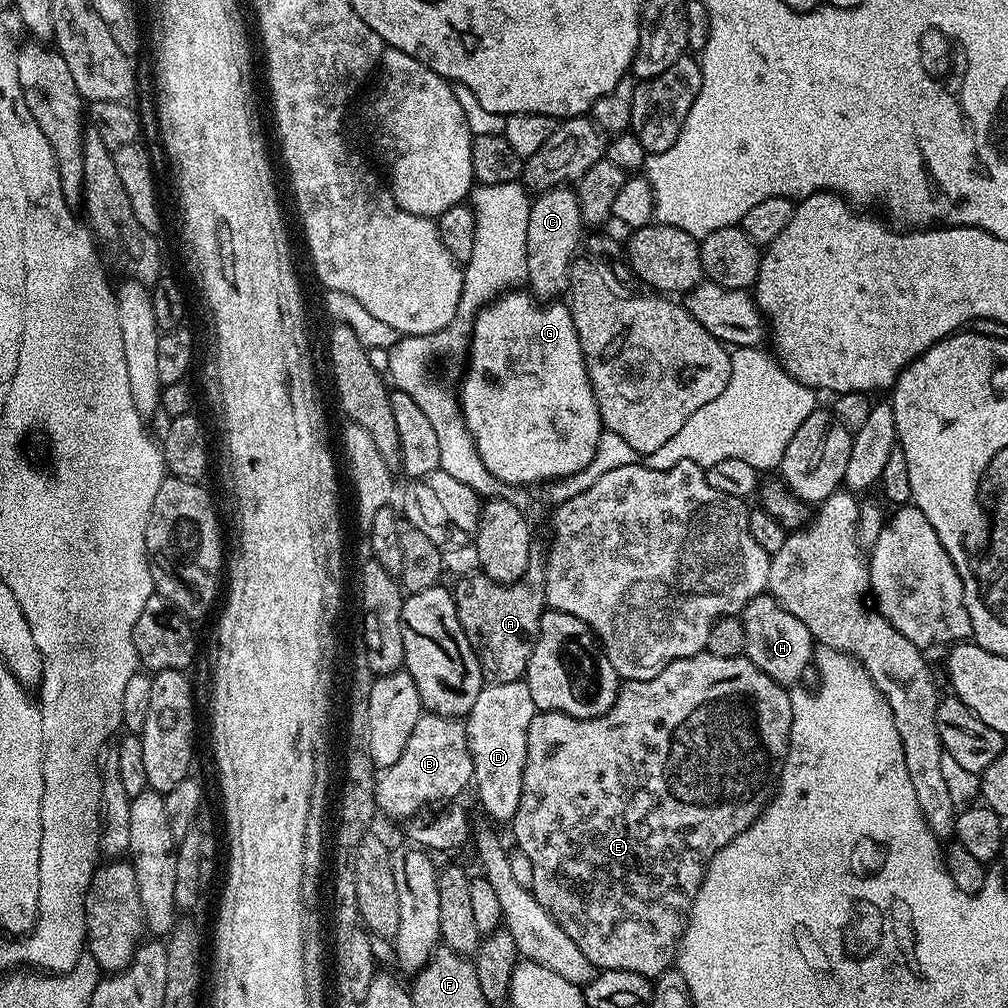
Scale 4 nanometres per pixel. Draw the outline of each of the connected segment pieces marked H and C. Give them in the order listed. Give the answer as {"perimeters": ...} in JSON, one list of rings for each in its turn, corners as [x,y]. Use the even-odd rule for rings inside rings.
{"perimeters":[[[[767,594],[754,597],[738,618],[746,630],[744,655],[748,660],[754,662],[754,666],[758,666],[758,670],[762,670],[770,678],[774,678],[774,682],[785,686],[796,686],[792,684],[799,682],[800,675],[810,668],[814,660],[814,638],[810,634],[810,630],[806,630],[806,622],[798,622],[798,618],[794,618],[794,614],[790,614],[773,596]]],[[[571,187],[551,188],[531,201],[530,218],[526,222],[526,284],[537,300],[552,302],[569,291],[572,266],[581,251],[584,231],[586,225],[580,203]]]]}

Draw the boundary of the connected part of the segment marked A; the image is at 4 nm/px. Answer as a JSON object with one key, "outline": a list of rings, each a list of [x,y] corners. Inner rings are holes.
{"outline":[[[534,550],[530,554],[526,574],[522,574],[522,578],[518,578],[513,584],[500,584],[489,576],[473,574],[459,577],[455,581],[456,588],[451,589],[451,594],[456,599],[458,622],[462,622],[466,638],[470,638],[470,646],[484,671],[487,683],[501,684],[525,679],[530,654],[534,654],[534,646],[538,642],[540,619],[546,611],[545,563],[545,553]]]}

